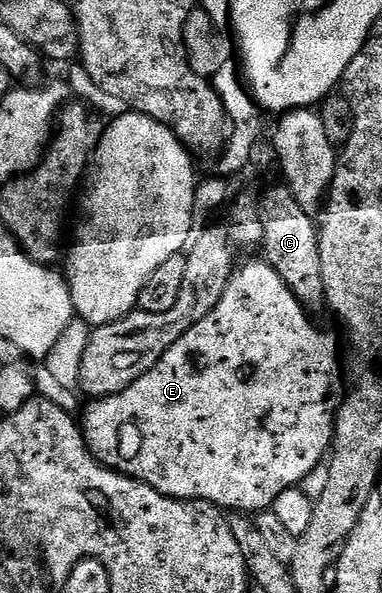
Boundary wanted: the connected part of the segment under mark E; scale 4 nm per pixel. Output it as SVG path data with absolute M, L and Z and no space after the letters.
M263 261L248 263L245 267L237 266L233 270L218 305L198 325L194 325L164 356L138 381L134 381L117 395L108 395L83 408L82 430L84 440L88 443L92 456L105 467L119 471L121 475L130 475L140 483L150 485L158 493L169 495L172 499L191 499L201 503L210 503L214 507L227 509L232 513L267 512L275 499L284 490L300 485L304 478L316 466L325 462L332 446L332 429L334 426L334 403L328 400L332 387L341 386L342 367L336 360L336 343L324 331L319 331L311 323L309 312L301 306L294 293L284 284L282 277L274 273L270 264Z

